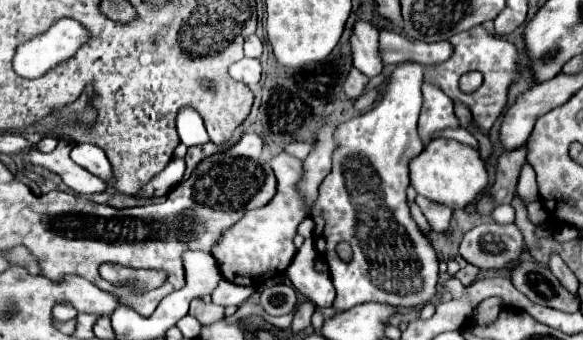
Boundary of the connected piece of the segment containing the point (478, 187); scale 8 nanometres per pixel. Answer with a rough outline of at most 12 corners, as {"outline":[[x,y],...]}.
{"outline":[[431,139],[409,163],[417,195],[451,209],[489,181],[479,151]]}

